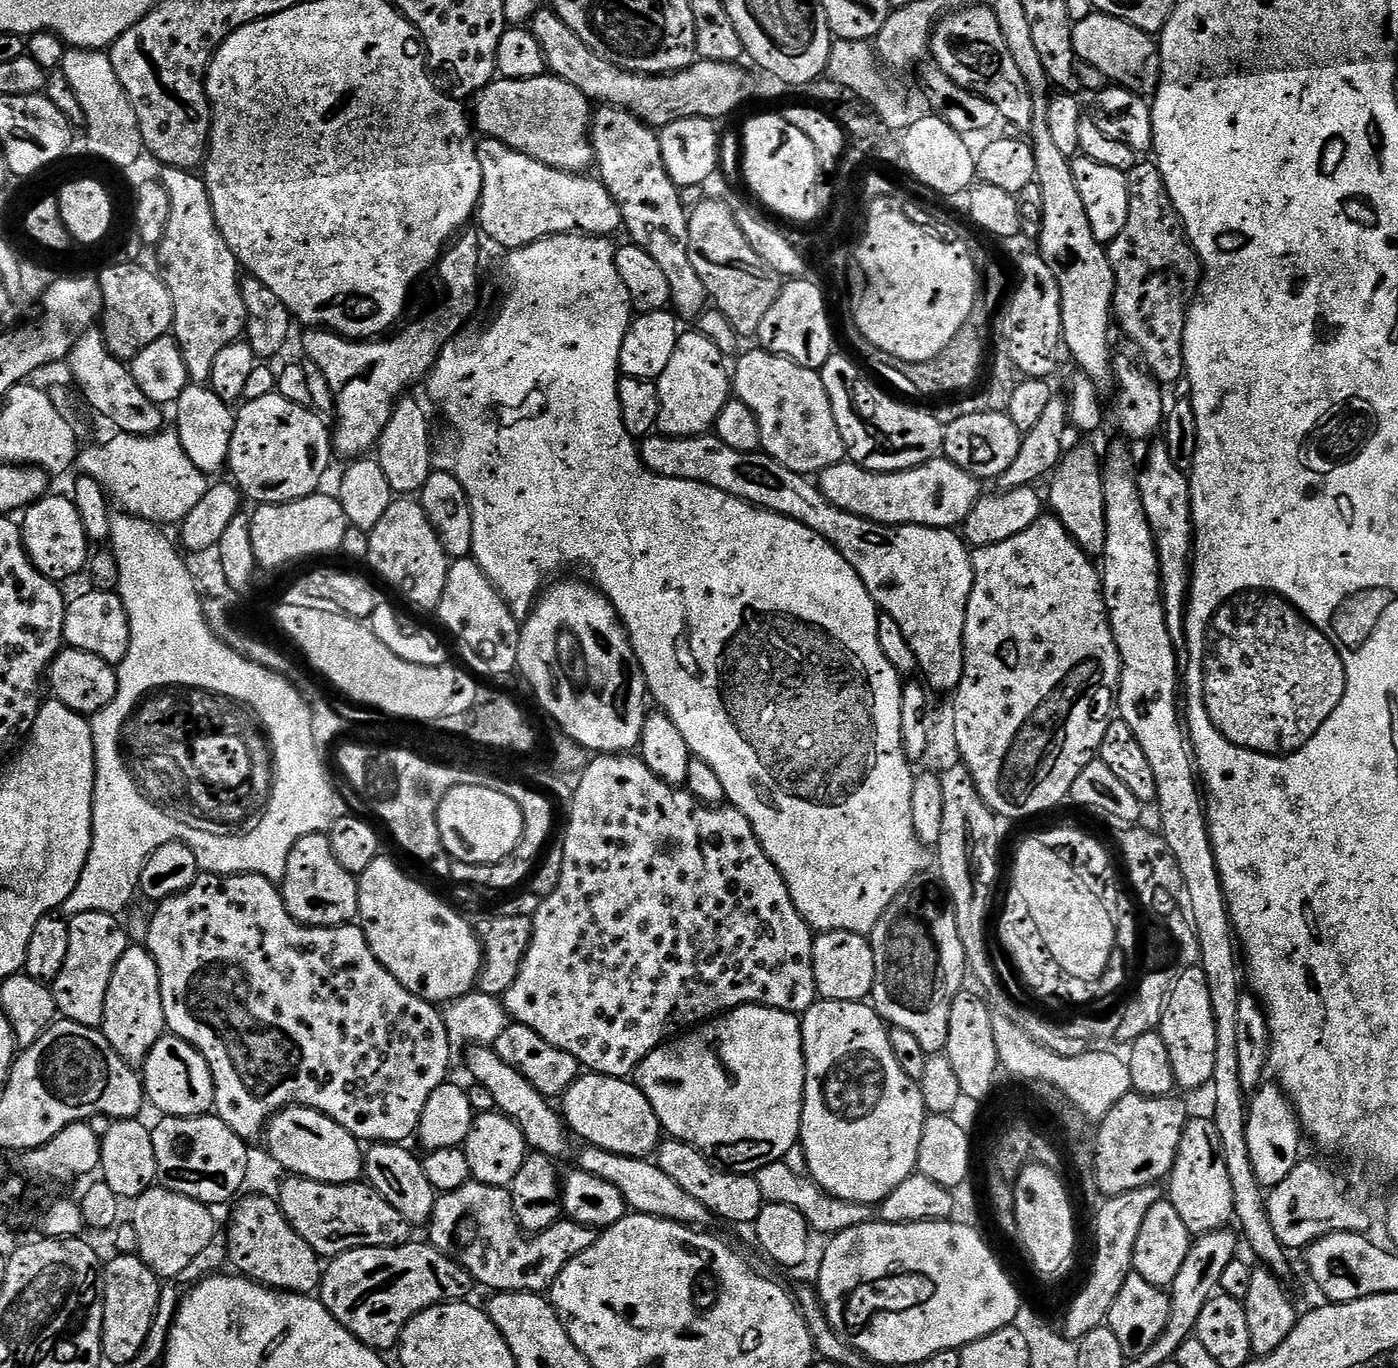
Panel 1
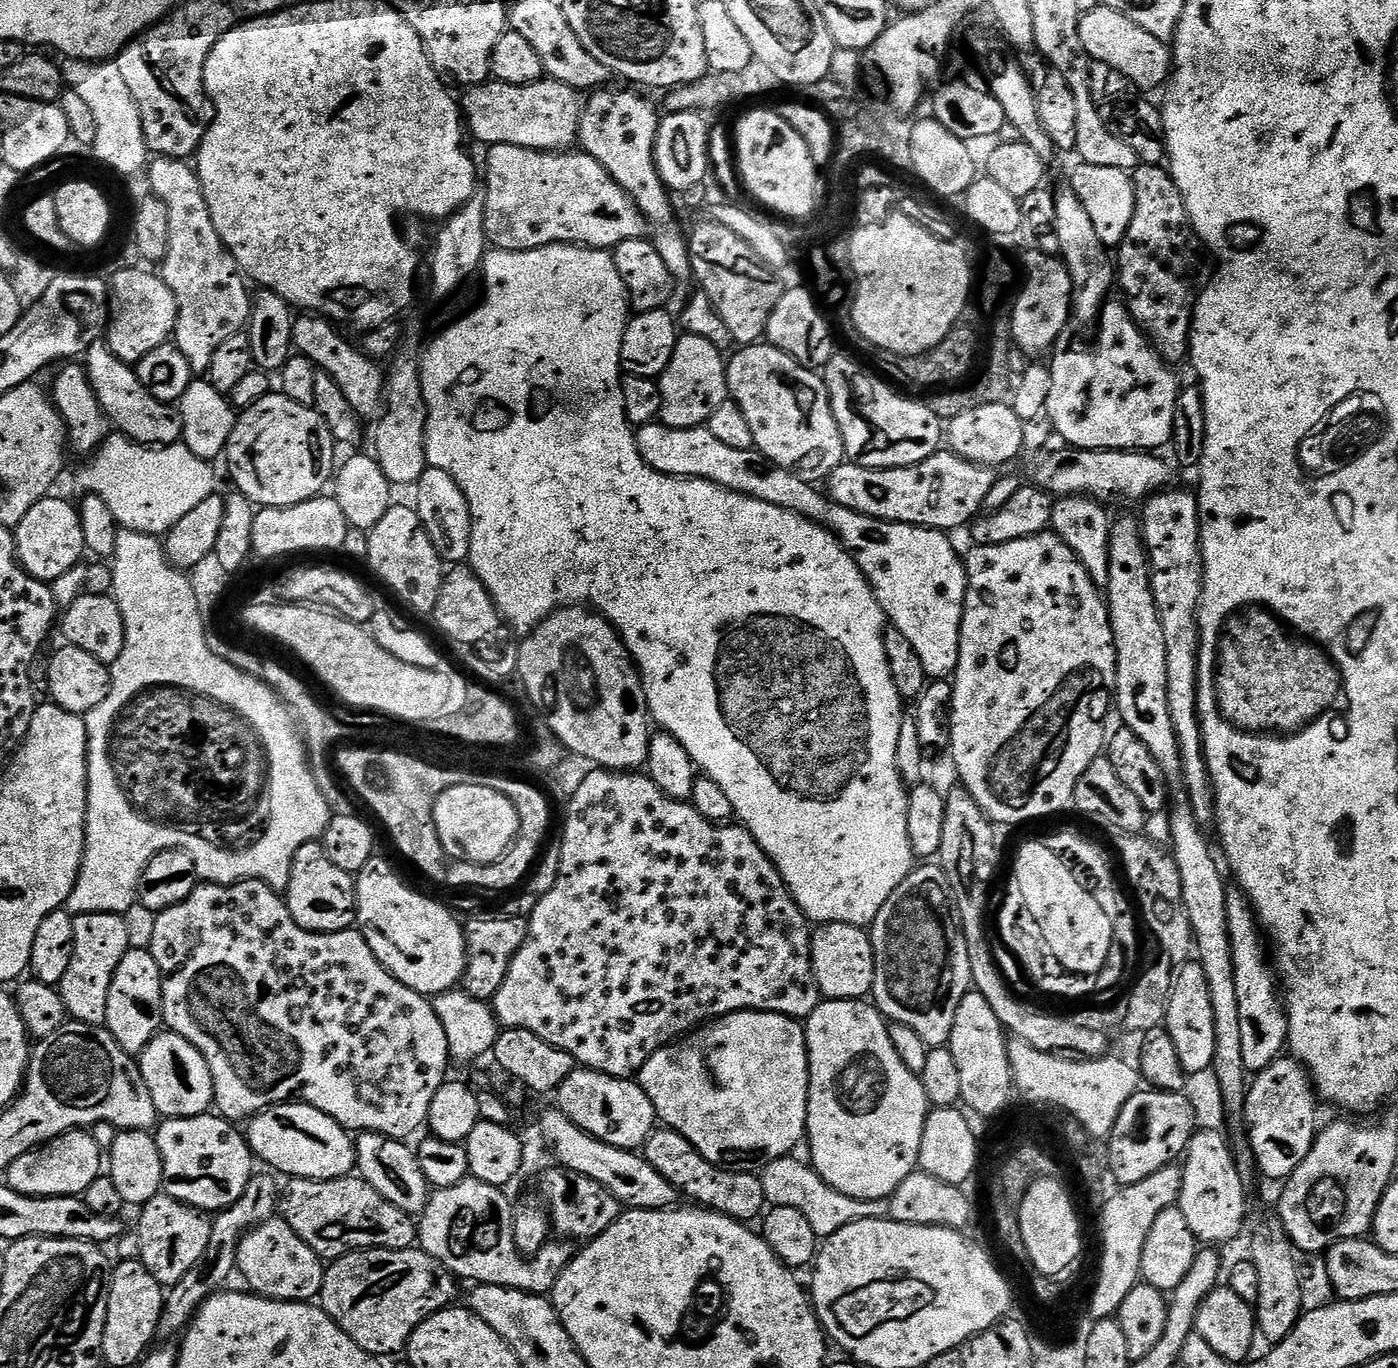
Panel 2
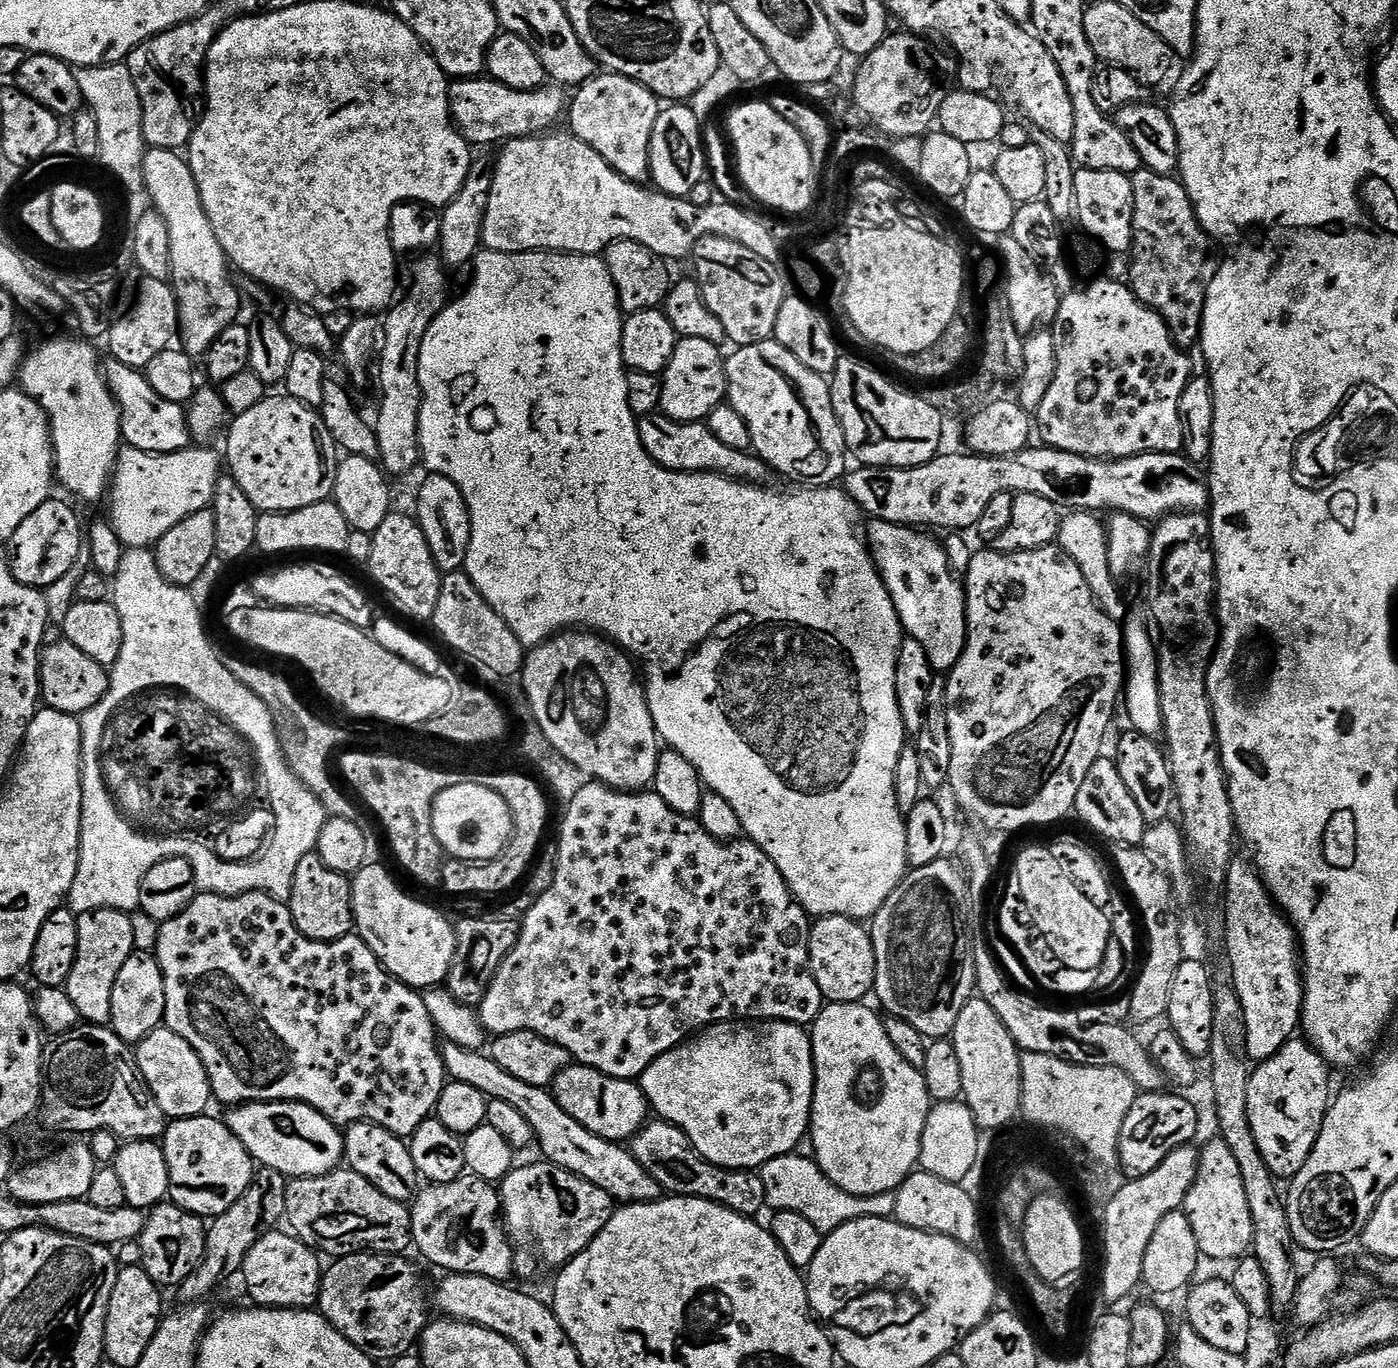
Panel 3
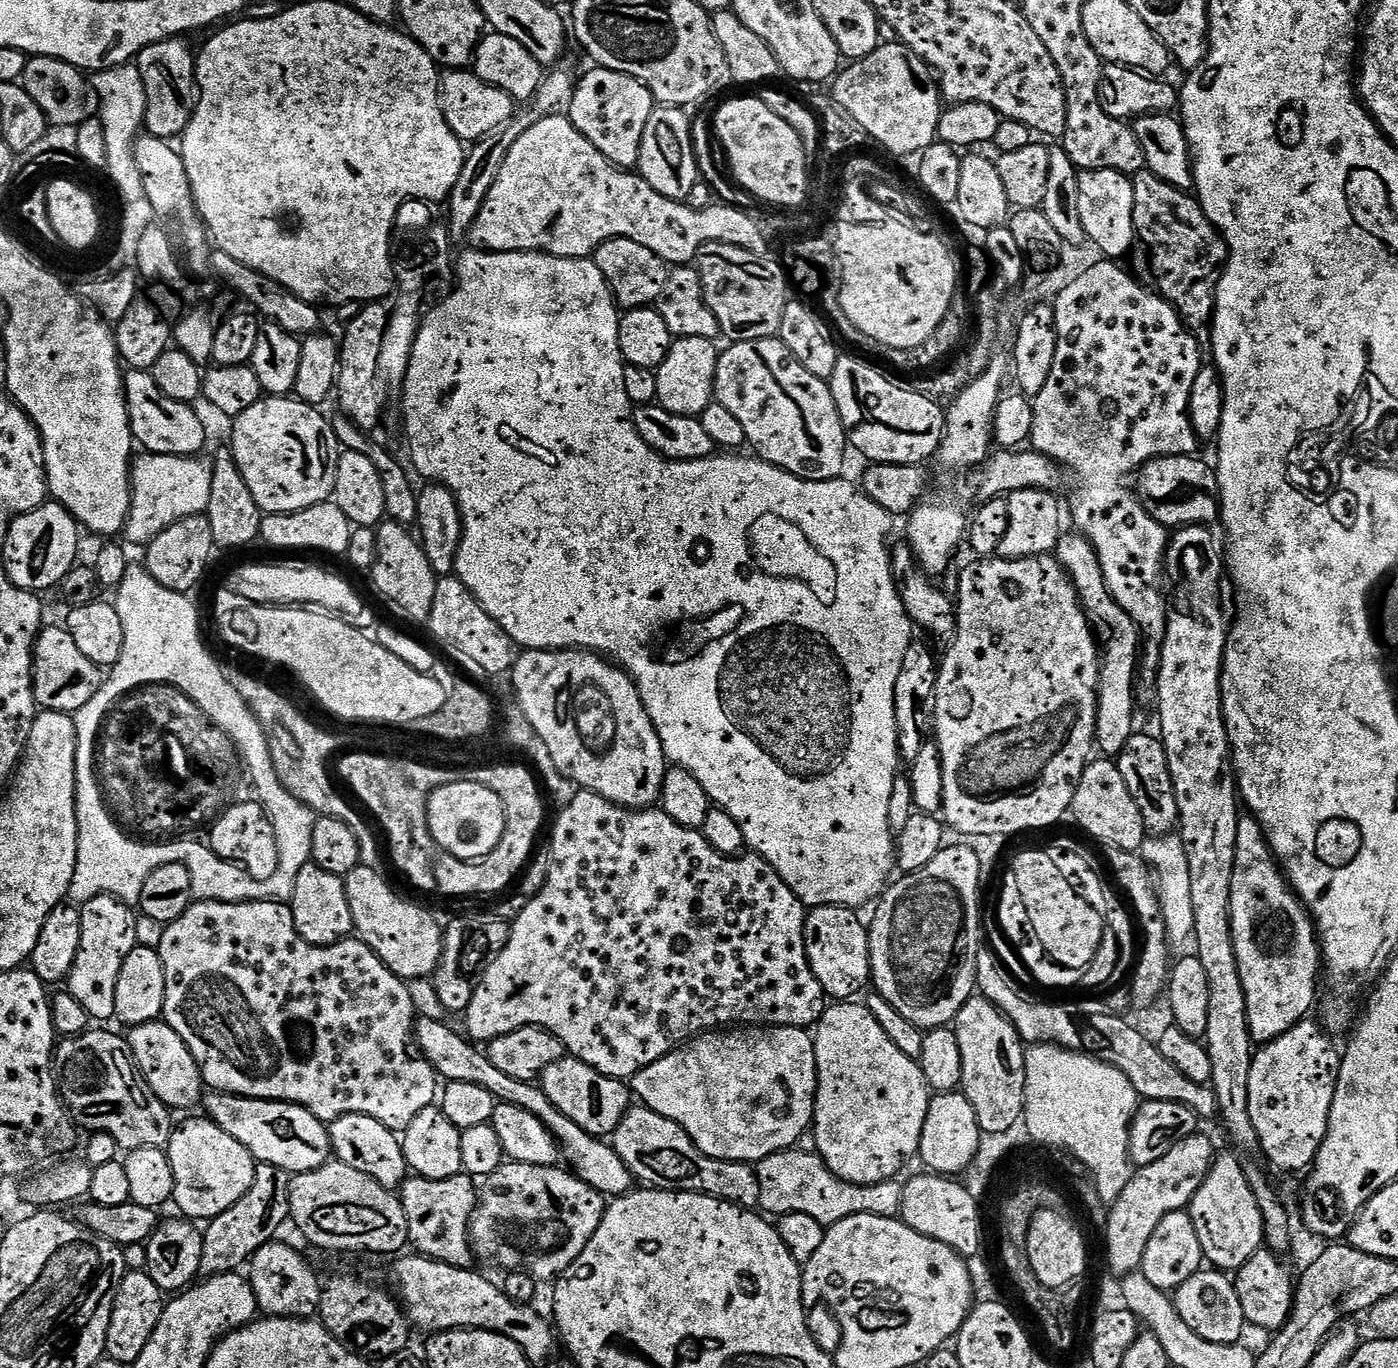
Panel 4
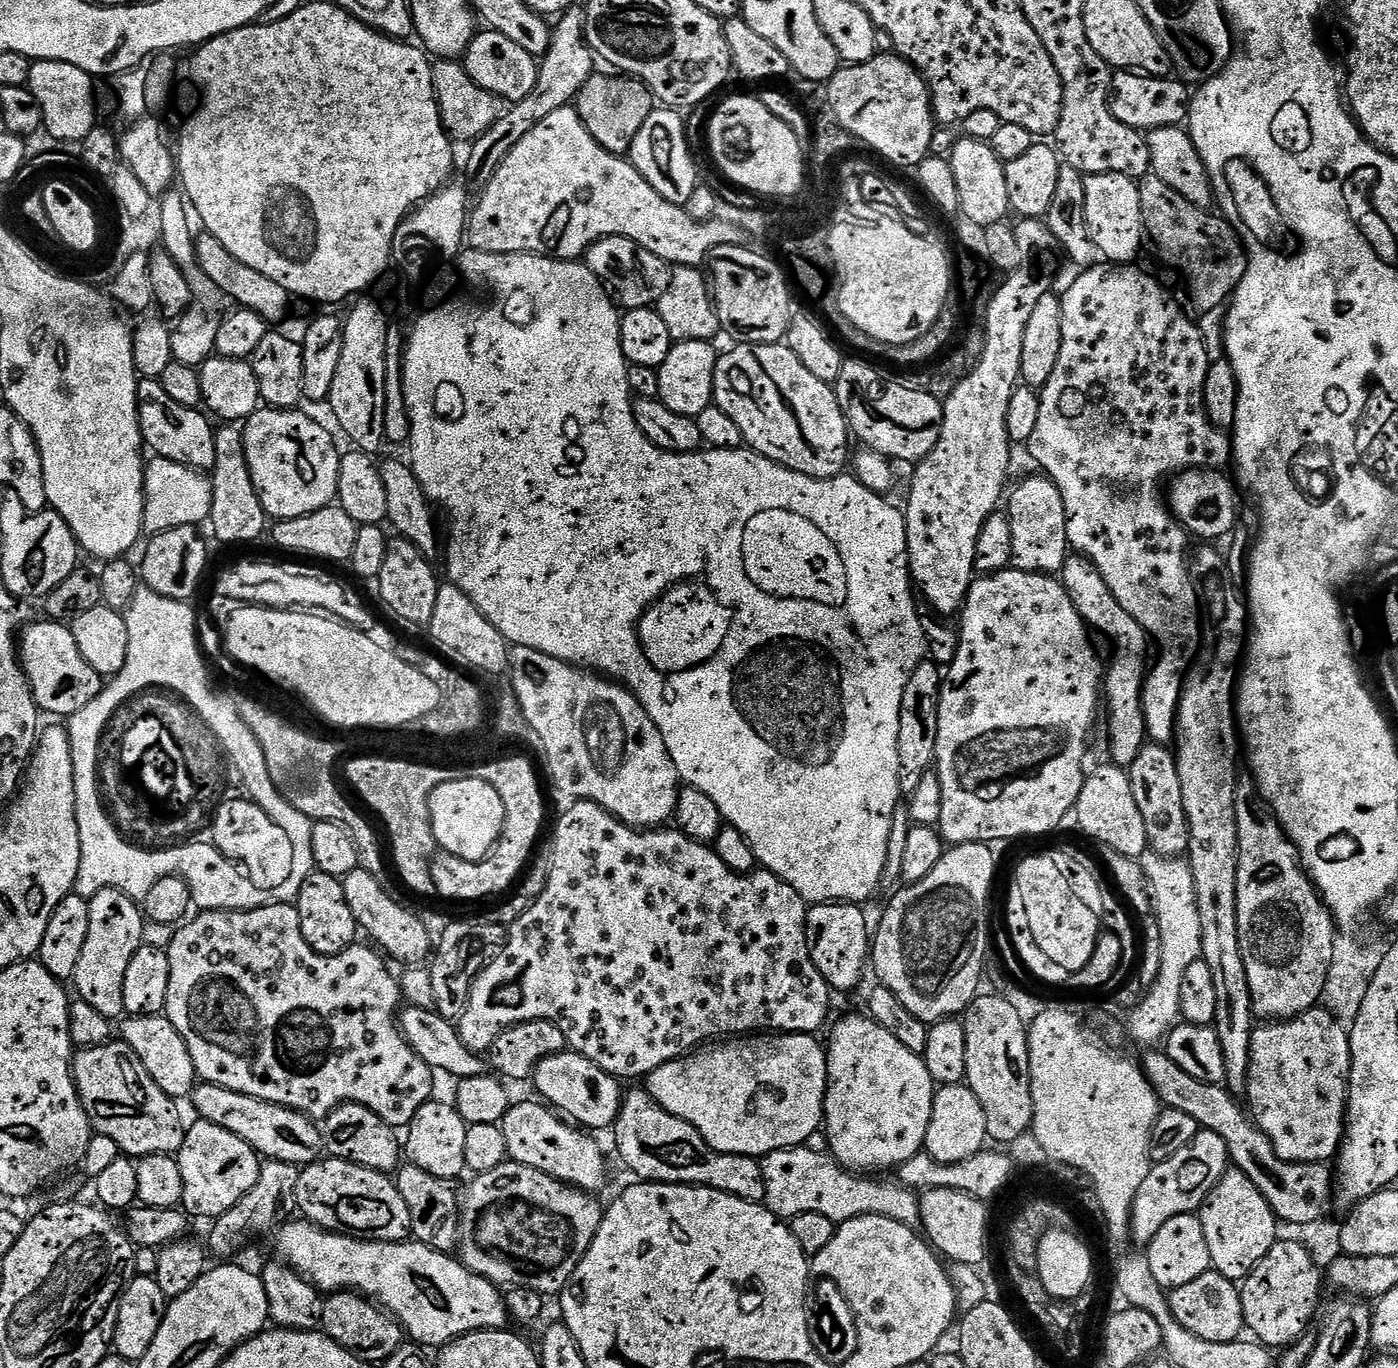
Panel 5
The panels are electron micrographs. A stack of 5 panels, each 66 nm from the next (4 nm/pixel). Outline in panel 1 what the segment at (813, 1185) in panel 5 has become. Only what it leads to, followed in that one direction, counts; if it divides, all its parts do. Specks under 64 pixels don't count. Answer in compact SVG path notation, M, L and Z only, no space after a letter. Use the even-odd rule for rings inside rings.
M783 1162L768 1164L766 1167L760 1168L754 1175L762 1190L764 1201L770 1204L794 1206L794 1210L798 1210L798 1214L802 1214L802 1218L806 1218L809 1229L817 1237L831 1238L840 1232L850 1230L854 1226L870 1224L877 1219L878 1212L873 1205L855 1204L834 1198L823 1192L808 1176L794 1174L794 1170L790 1170L790 1166L786 1166Z

